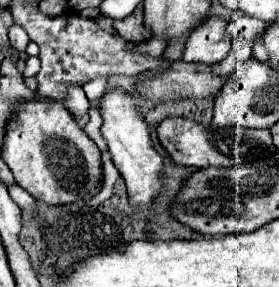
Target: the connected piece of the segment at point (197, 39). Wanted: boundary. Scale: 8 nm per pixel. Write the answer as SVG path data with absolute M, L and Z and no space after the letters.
M208 18L202 28L196 28L186 40L182 62L216 64L230 50L230 38L226 36L226 22L222 18Z

